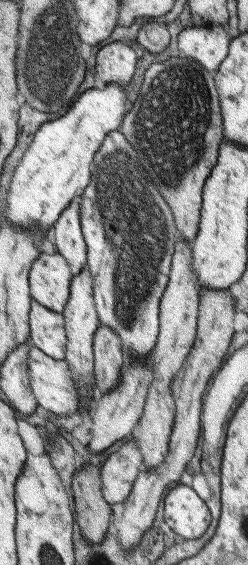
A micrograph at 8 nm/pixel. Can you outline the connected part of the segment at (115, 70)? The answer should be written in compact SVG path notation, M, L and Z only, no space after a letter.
M113 42L101 48L96 56L97 73L103 79L103 85L119 84L127 87L137 74L139 54L122 42Z

